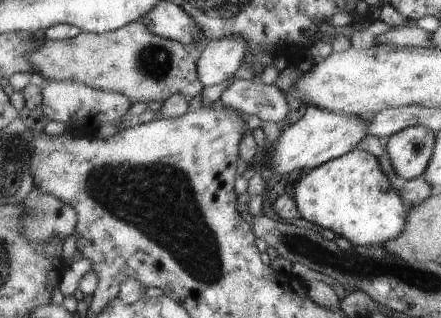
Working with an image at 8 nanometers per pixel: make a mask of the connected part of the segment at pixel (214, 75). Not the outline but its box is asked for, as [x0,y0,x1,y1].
[195,37,247,87]

